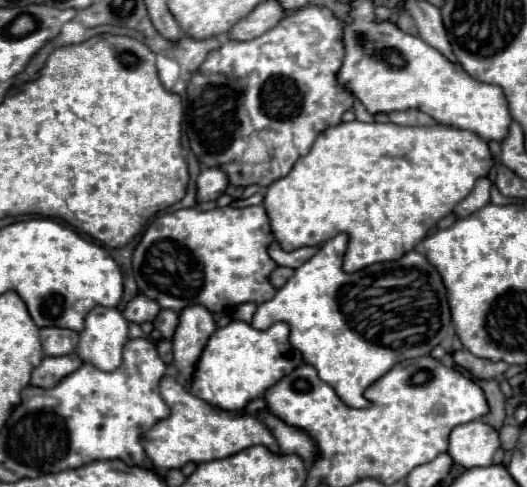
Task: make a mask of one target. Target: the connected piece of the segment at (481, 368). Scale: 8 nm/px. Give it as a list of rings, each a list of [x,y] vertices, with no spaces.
[[[458,350],[452,354],[454,362],[462,368],[466,368],[474,378],[484,378],[484,380],[490,380],[490,378],[498,378],[502,376],[510,366],[506,362],[492,362],[492,360],[484,360],[484,358],[478,358],[474,354],[470,354],[468,350]]]

